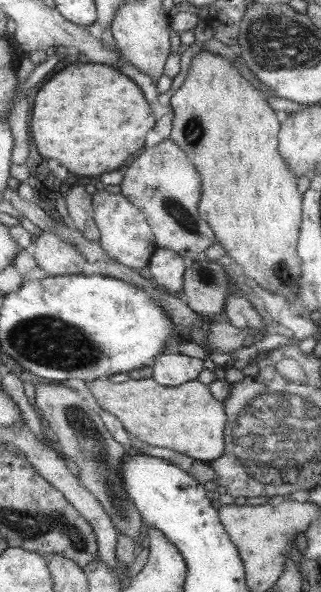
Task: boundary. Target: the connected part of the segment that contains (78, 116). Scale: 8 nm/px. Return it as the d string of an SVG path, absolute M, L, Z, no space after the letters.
M84 60L69 65L59 72L35 98L33 108L33 138L39 146L39 152L45 158L59 160L73 174L79 176L97 176L105 172L119 170L125 164L125 158L131 156L137 148L143 146L145 134L153 128L153 114L141 94L141 90L121 74L115 67L108 64L89 63Z

